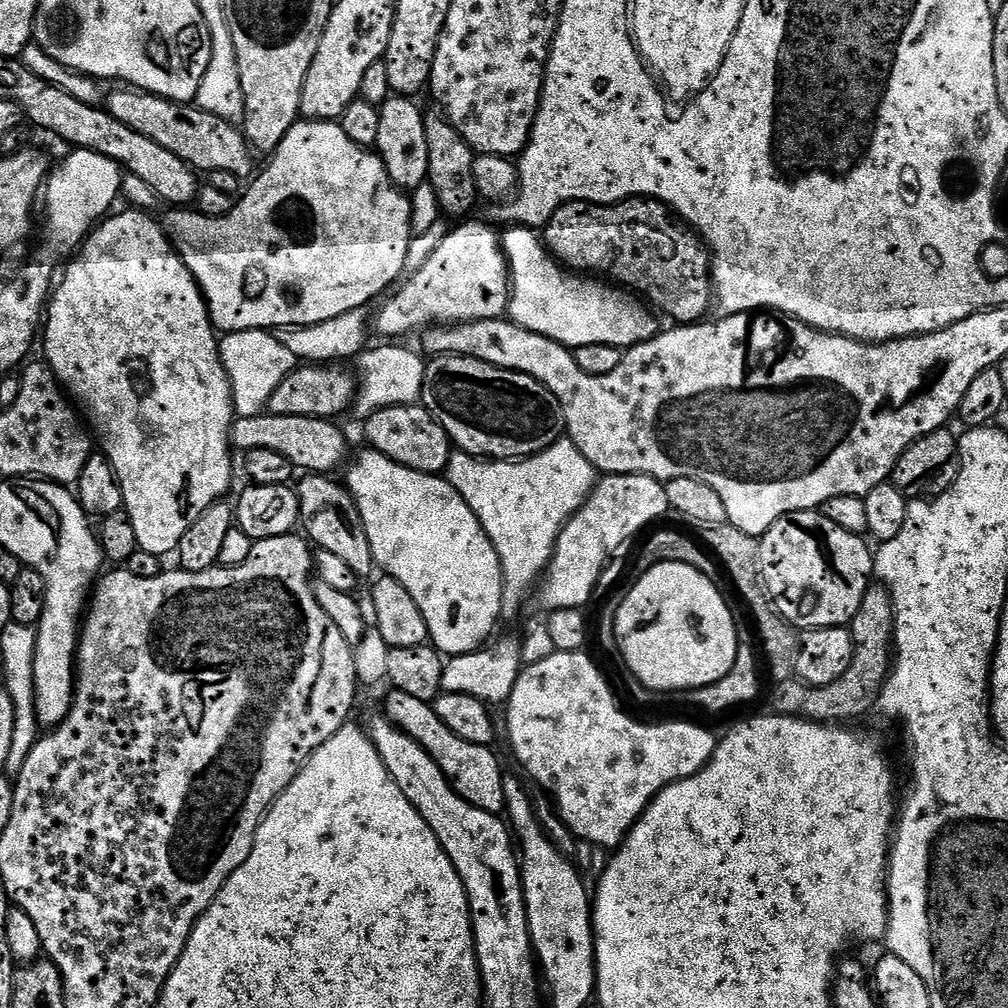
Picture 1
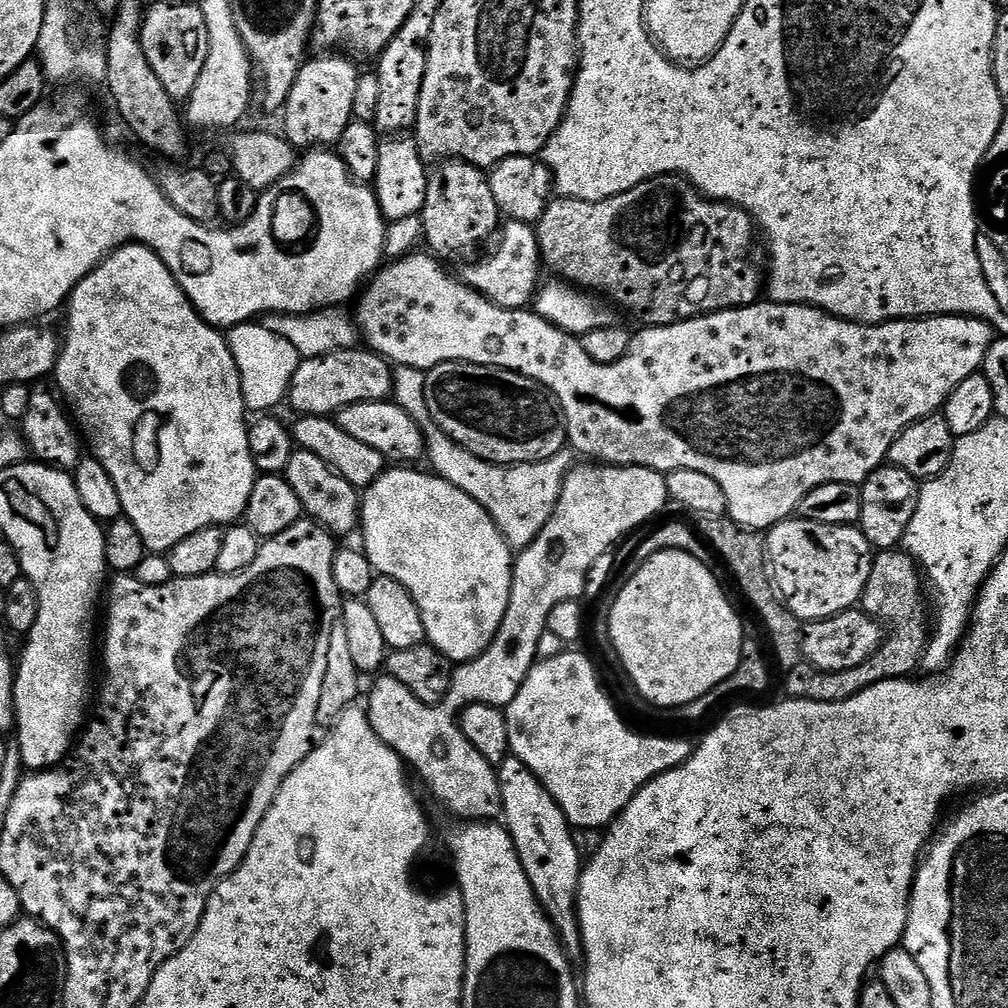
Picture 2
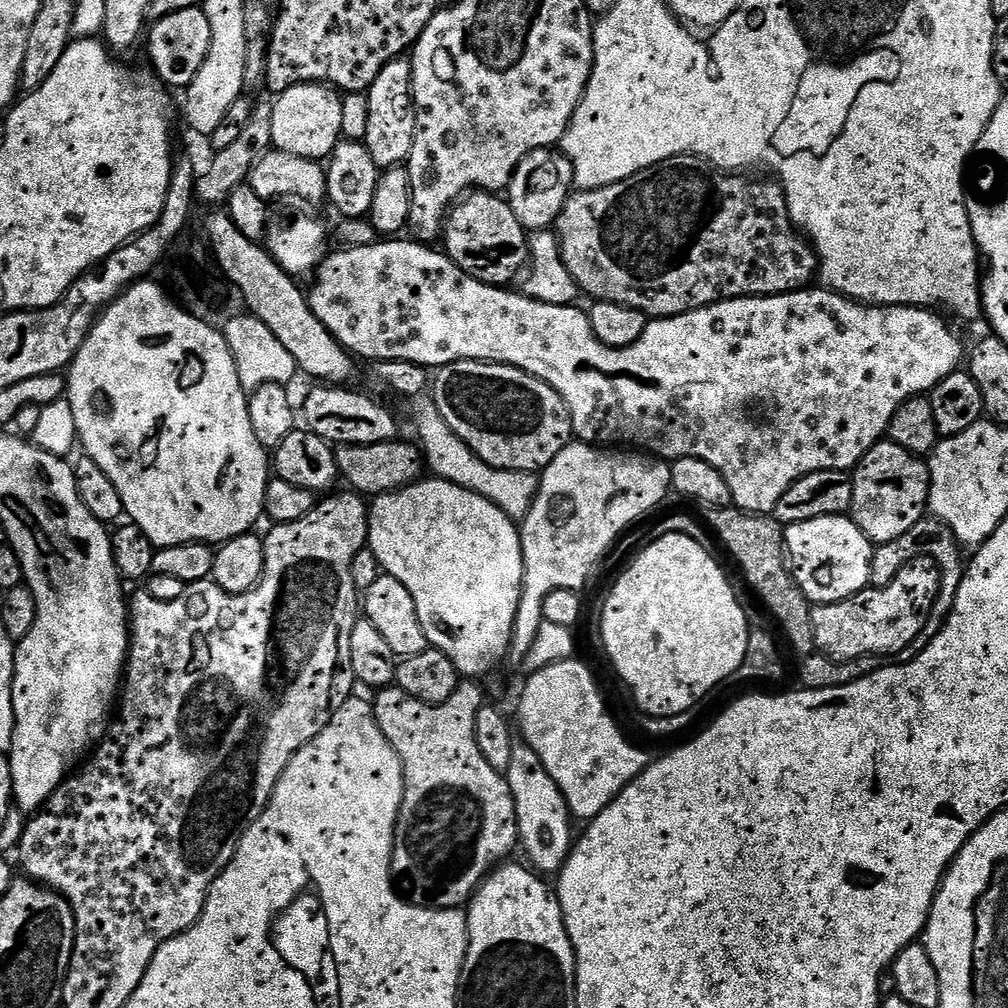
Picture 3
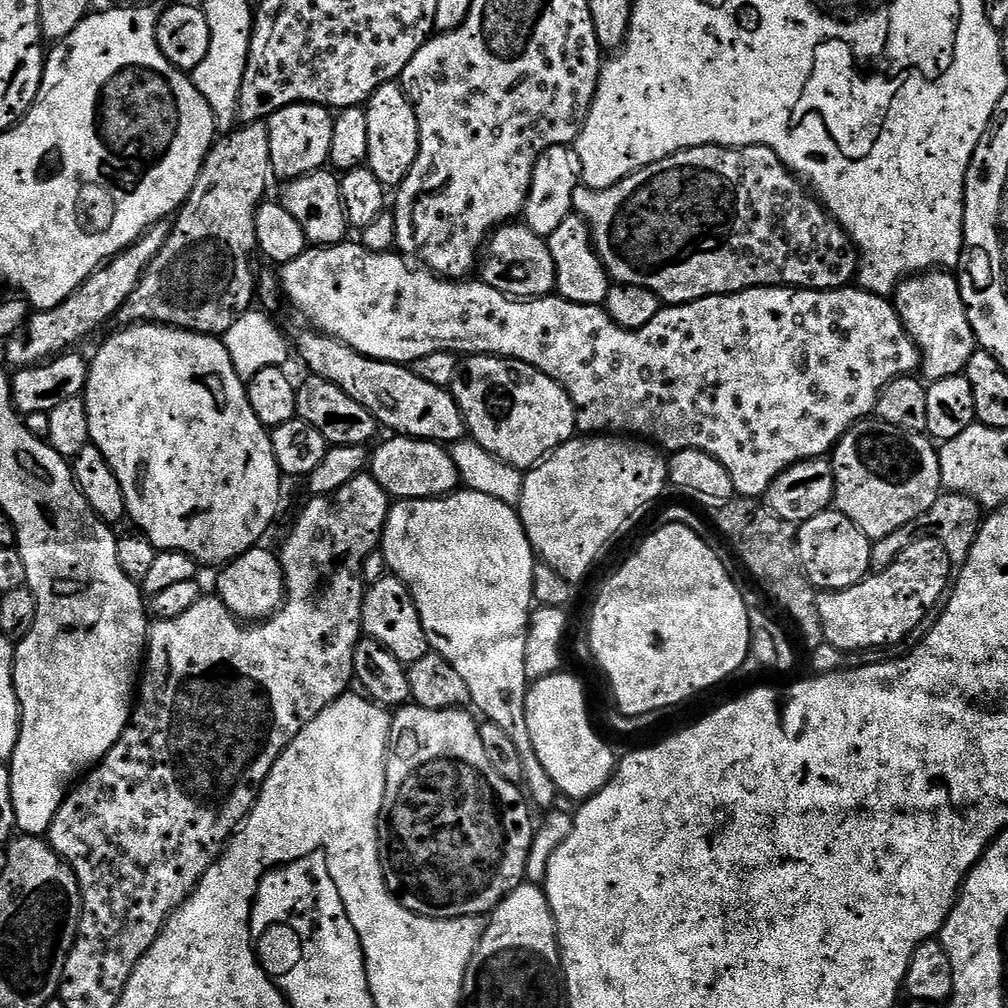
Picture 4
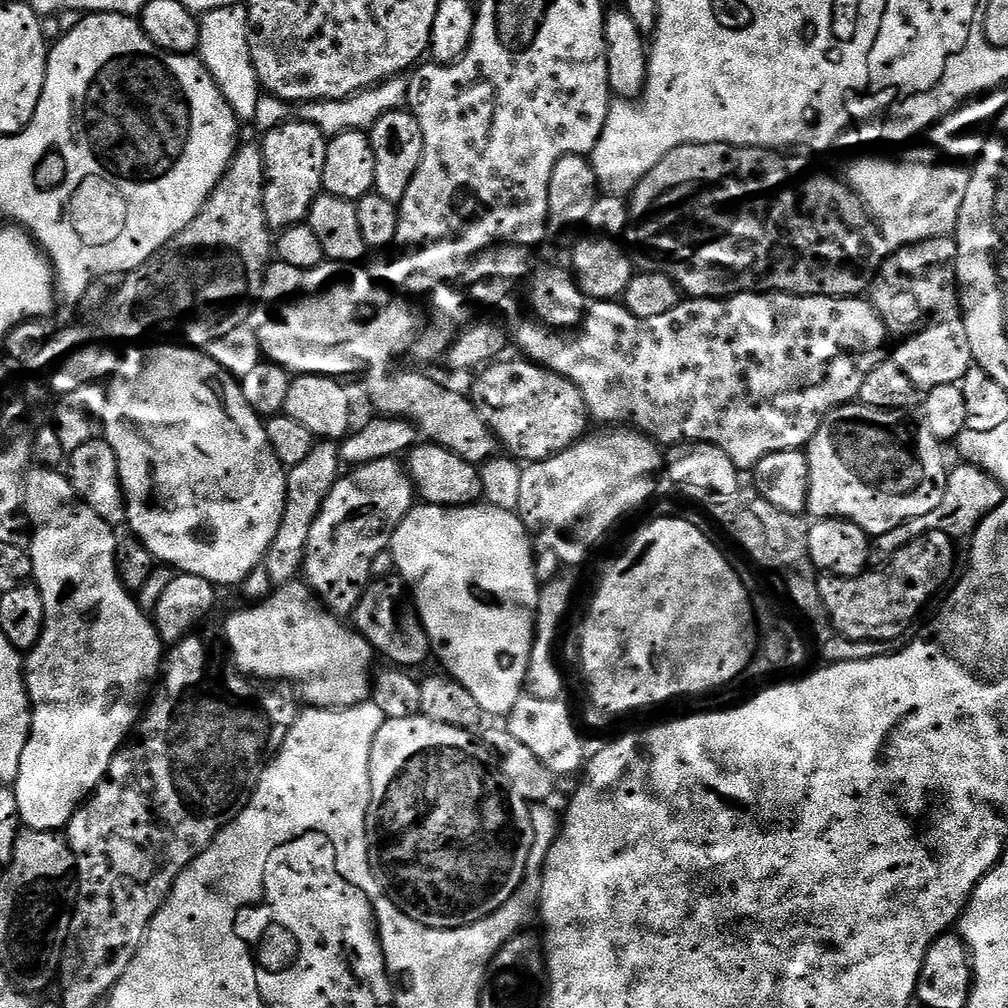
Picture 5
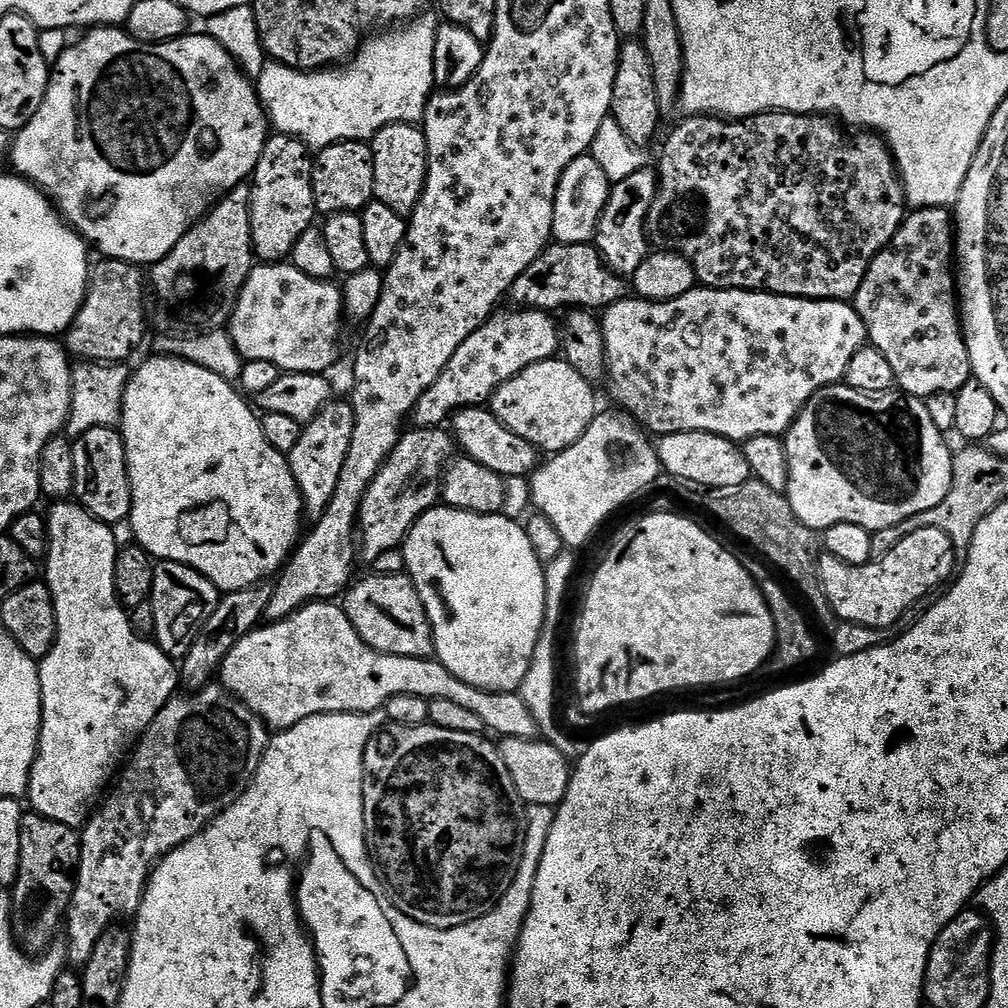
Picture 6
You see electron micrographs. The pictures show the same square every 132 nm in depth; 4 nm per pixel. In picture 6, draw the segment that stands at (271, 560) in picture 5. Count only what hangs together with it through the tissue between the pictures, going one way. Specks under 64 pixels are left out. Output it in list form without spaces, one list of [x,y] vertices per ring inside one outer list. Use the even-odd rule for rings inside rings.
[[[333,399],[315,416],[309,424],[300,429],[298,446],[287,453],[286,459],[294,474],[294,482],[300,491],[300,499],[304,502],[305,513],[312,518],[326,510],[334,490],[338,486],[338,478],[342,474],[342,466],[346,462],[346,454],[350,450],[350,438],[354,434],[354,410],[351,403]],[[261,582],[253,585],[251,588],[244,588],[242,591],[225,593],[217,601],[215,610],[201,624],[189,645],[187,655],[181,661],[180,682],[183,687],[186,687],[189,691],[196,691],[213,679],[215,672],[223,663],[229,650],[233,648],[242,636],[259,625],[272,594],[272,584]]]

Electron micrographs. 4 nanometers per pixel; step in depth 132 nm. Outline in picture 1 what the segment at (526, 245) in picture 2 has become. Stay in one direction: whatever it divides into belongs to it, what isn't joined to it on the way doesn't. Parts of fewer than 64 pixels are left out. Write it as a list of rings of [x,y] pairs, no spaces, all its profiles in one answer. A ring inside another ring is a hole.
[[[472,219],[457,223],[460,224],[457,228],[455,226],[448,231],[422,268],[407,277],[383,301],[385,304],[380,309],[375,309],[375,331],[377,328],[382,335],[388,336],[384,338],[396,338],[392,336],[408,336],[411,332],[420,334],[433,325],[451,326],[472,324],[476,320],[499,320],[508,312],[512,282],[501,233],[496,233],[491,223],[483,224],[480,220]]]

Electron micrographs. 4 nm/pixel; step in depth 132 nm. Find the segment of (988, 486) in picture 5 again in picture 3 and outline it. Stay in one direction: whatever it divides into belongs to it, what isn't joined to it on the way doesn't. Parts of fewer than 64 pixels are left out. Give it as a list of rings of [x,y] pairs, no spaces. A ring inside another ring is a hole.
[[[935,518],[919,520],[913,528],[906,530],[906,534],[902,534],[902,538],[894,538],[894,542],[886,542],[873,551],[871,587],[890,586],[890,582],[894,582],[894,578],[911,560],[930,559],[940,568],[940,596],[936,600],[934,616],[940,622],[947,621],[948,615],[955,609],[956,595],[964,582],[966,564],[965,561],[964,564],[960,561],[960,552],[962,553],[962,545],[943,522]]]

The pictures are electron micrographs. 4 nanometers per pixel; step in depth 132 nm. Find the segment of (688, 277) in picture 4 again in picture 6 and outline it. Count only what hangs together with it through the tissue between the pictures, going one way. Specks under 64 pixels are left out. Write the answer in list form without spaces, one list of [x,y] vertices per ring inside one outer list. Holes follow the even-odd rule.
[[[763,112],[729,122],[707,114],[692,114],[668,136],[660,152],[658,183],[644,231],[653,249],[685,256],[694,266],[696,279],[706,288],[743,288],[750,292],[772,292],[775,296],[800,296],[804,300],[851,301],[862,286],[862,278],[872,259],[891,244],[894,234],[904,223],[906,201],[904,186],[892,152],[881,137],[860,134],[857,140],[847,140],[839,123],[820,114],[804,116],[800,112]]]

